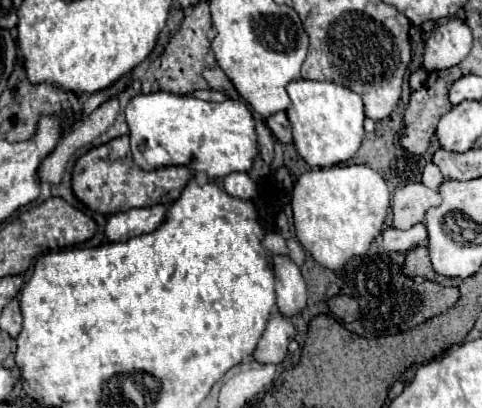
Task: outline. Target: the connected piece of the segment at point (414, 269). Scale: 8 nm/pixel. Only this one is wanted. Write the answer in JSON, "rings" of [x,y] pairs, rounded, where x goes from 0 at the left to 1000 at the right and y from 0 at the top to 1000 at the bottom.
{"rings":[[[863,605],[863,610],[851,610],[842,620],[842,640],[838,640],[834,669],[842,679],[871,674],[871,679],[892,684],[892,689],[905,689],[905,694],[917,694],[917,684],[925,684],[925,679],[913,679],[913,674],[905,674],[896,664],[896,650],[892,650],[892,630],[888,630],[888,610],[884,605]]]}

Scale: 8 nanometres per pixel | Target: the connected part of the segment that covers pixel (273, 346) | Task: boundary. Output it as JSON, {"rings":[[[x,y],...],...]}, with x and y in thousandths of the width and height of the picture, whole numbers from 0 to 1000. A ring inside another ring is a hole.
{"rings":[[[581,762],[560,772],[552,811],[531,850],[527,880],[539,890],[585,890],[593,875],[598,841],[614,826],[614,801]]]}

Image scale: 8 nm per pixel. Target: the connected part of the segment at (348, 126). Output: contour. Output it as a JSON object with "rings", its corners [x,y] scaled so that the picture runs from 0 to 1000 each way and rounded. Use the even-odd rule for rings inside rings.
{"rings":[[[614,194],[593,213],[606,257],[593,272],[606,306],[610,360],[643,409],[689,409],[722,395],[747,360],[755,336],[751,243],[730,218],[693,199]]]}

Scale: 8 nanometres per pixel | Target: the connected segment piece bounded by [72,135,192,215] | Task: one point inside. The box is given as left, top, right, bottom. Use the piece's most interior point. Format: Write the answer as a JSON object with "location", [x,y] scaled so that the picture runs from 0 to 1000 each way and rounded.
{"location":[220,439]}

